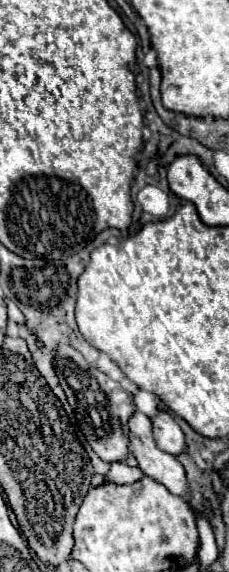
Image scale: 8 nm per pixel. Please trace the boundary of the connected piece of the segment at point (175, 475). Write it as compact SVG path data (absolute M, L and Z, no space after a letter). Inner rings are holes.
M137 411L135 417L131 417L129 437L131 437L131 453L137 457L143 473L163 483L173 495L181 497L187 495L189 483L185 467L175 455L169 455L157 447L151 419Z

